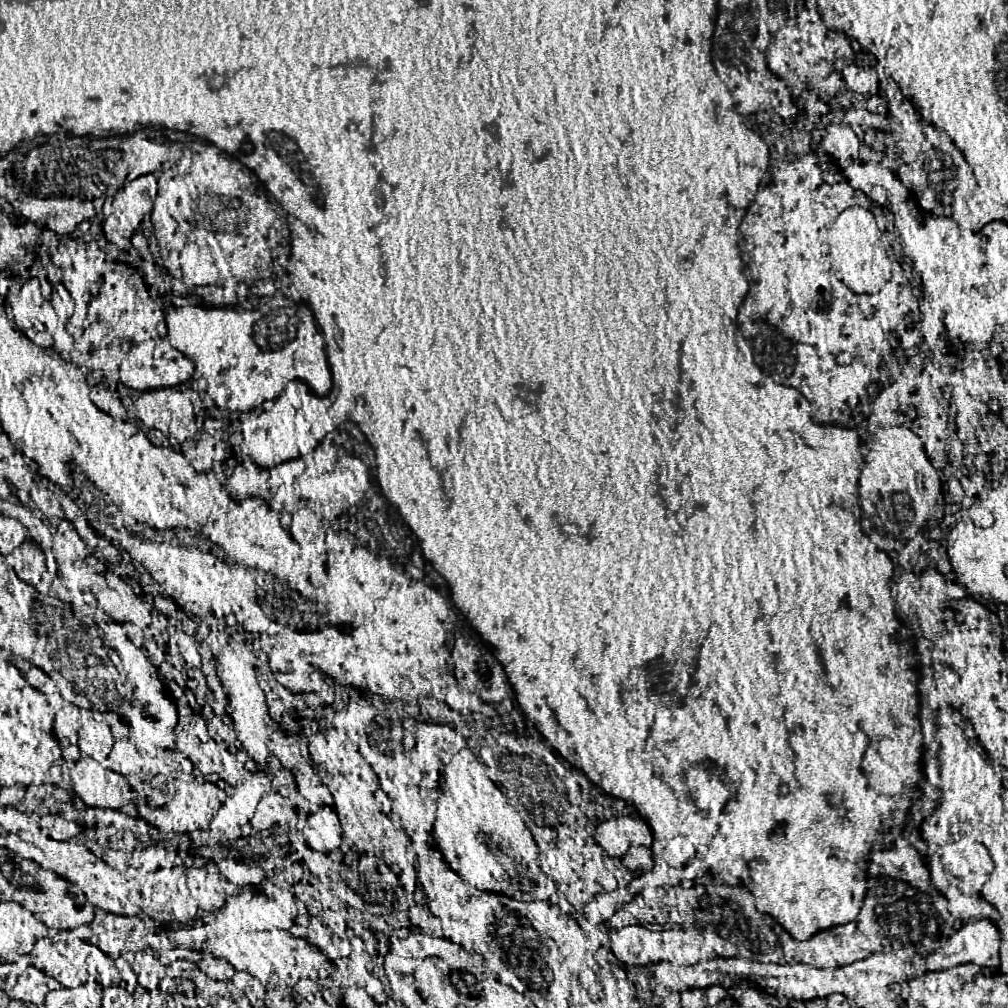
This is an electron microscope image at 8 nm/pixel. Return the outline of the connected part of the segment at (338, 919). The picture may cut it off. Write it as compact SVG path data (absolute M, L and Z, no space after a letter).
M323 911L319 917L317 917L333 935L343 935L345 929L347 929L347 919L343 913L337 913L337 911Z

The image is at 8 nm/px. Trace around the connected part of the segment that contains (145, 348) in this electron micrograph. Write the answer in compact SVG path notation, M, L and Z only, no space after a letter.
M157 337L157 339L151 339L151 341L131 345L125 361L121 363L119 379L129 389L145 391L145 389L177 387L181 383L189 383L189 381L193 381L193 373L195 373L195 363L191 359L183 357L181 353L177 353L177 349L167 339Z

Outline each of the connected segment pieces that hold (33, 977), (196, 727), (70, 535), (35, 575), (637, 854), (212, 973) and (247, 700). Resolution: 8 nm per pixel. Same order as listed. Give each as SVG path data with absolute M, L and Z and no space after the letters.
M27 967L27 971L19 977L17 985L9 991L11 999L19 999L19 1001L33 1001L37 1005L43 1003L45 995L51 989L59 989L61 985L51 979L47 973L35 969L35 967Z
M169 681L169 683L167 683L167 693L169 693L169 699L173 701L173 705L175 705L175 709L177 709L177 725L175 725L175 729L173 729L173 751L179 753L181 757L189 759L203 775L215 773L215 775L219 775L225 783L235 785L235 781L239 780L239 769L237 769L235 752L226 747L219 747L219 745L211 739L211 735L207 733L205 723L199 719L199 715L197 715L195 711L189 709L181 685L177 685L175 681Z
M60 521L53 533L53 555L59 561L75 561L83 551L83 543L69 521Z
M23 541L19 547L15 547L5 557L5 561L15 569L17 577L31 587L35 587L37 581L41 579L41 575L47 571L43 551L39 549L39 545L31 543L31 541Z
M631 845L629 853L623 857L623 863L627 869L643 873L653 867L653 855L647 845Z
M203 955L197 965L199 965L199 969L203 969L203 973L207 973L209 977L215 977L217 981L227 981L235 973L235 969L231 965L227 965L221 959L215 959L211 955Z
M227 645L219 653L219 669L221 669L223 681L227 683L227 705L229 705L229 715L233 719L235 737L241 741L251 761L255 761L257 765L265 765L267 737L273 733L273 729L277 729L277 721L267 713L263 691L259 689L259 683L255 679L255 669L249 659L249 653Z

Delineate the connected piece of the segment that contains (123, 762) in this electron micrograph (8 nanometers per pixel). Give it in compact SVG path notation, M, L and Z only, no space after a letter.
M125 741L111 743L111 753L107 753L107 761L109 761L109 767L121 775L135 775L141 767L137 751Z

